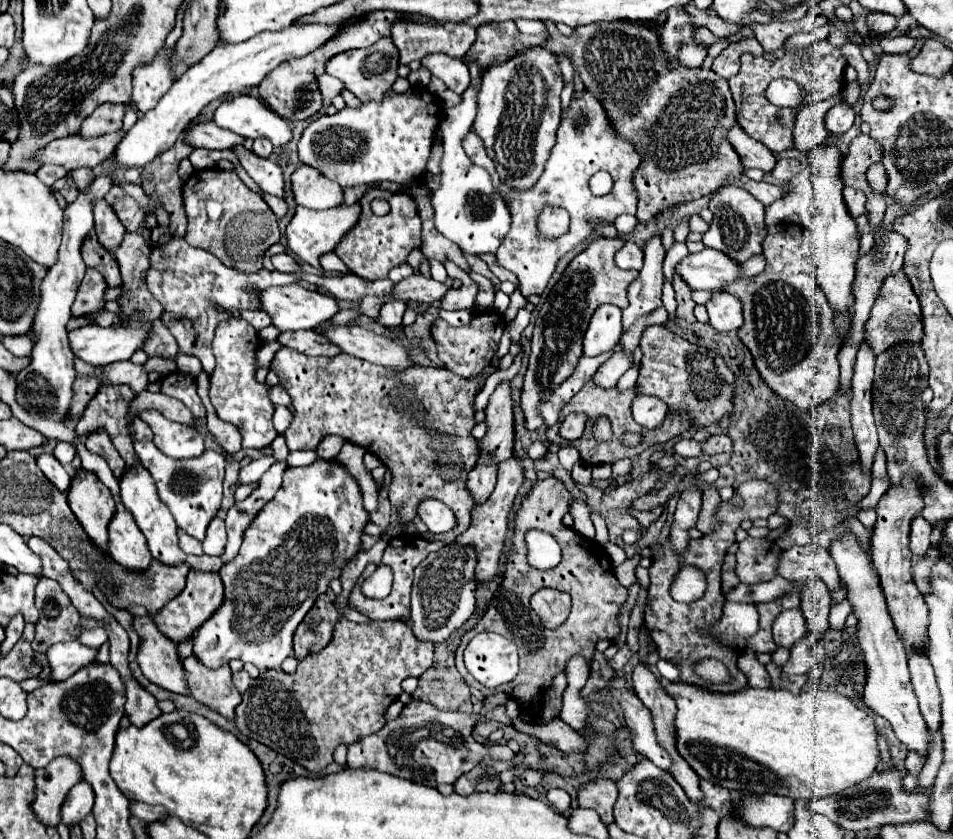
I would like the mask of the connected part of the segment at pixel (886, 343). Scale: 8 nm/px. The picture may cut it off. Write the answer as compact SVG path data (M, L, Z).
M898 271L896 275L890 275L884 279L878 297L874 301L872 313L866 321L866 329L864 329L864 339L866 343L872 347L872 351L876 351L876 355L884 353L888 347L902 343L902 341L910 341L910 343L920 343L922 341L922 315L920 315L920 303L916 293L910 287L908 277L904 275L904 271Z

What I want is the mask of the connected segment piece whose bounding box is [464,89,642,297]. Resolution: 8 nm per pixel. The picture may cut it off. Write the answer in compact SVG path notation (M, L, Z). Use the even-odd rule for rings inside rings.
M586 89L580 93L576 91L572 95L570 107L566 111L562 111L560 127L558 127L558 141L552 147L548 161L544 163L544 175L536 181L536 187L532 187L528 191L514 191L514 189L502 185L502 181L496 175L492 159L484 151L484 143L480 141L480 137L474 131L468 131L468 135L464 137L464 151L476 165L484 167L490 173L494 187L502 191L502 195L506 197L506 201L510 205L512 229L510 229L506 241L500 245L496 255L498 255L500 265L510 269L516 275L520 283L520 293L524 297L528 297L532 293L540 295L544 291L548 279L552 277L558 259L562 255L566 255L570 249L574 249L586 237L598 235L588 225L588 217L600 217L604 221L614 223L614 219L622 213L636 215L638 195L636 195L636 189L632 187L632 175L634 175L636 167L640 165L642 157L638 155L638 151L634 149L634 145L628 139L624 139L616 133L612 123L608 123L608 115L606 115L604 107L600 105L600 99L596 99ZM596 171L610 173L612 181L614 181L612 191L604 197L594 197L588 187L588 179ZM544 205L558 205L568 211L568 215L570 215L568 235L564 235L556 241L548 241L538 235L536 217Z

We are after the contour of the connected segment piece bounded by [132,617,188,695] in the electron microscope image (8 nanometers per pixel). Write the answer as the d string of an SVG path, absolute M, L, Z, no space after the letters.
M134 617L132 627L140 637L136 661L144 677L166 691L186 695L188 687L184 667L176 657L174 643L168 643L168 639L164 639L164 635L152 627L152 619L148 617Z

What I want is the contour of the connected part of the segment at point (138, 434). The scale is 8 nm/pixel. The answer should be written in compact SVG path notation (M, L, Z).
M132 419L132 431L134 431L134 439L136 441L144 441L144 439L152 439L152 429L140 419Z

